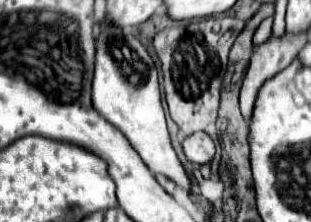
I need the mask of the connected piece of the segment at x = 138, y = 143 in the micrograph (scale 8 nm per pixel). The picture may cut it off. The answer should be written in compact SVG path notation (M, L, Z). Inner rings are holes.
M96 23L94 39L96 39L96 69L92 81L94 109L128 137L132 147L138 151L138 155L144 159L144 163L154 175L160 173L170 181L174 181L176 185L180 185L182 189L190 191L192 181L172 147L162 101L160 101L158 71L146 47L132 33L128 33L128 45L126 45L124 29L118 29L110 23L102 23L102 25Z

